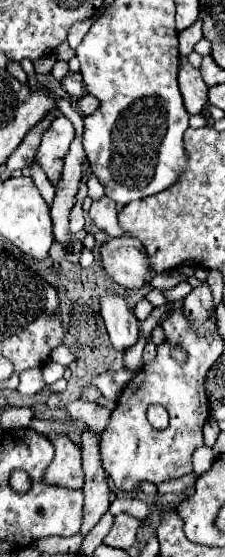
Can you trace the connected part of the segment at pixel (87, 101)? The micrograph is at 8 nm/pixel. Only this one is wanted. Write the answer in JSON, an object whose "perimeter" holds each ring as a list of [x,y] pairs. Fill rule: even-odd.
{"perimeter":[[[87,94],[87,96],[83,96],[83,98],[77,100],[77,108],[79,108],[79,114],[89,116],[89,114],[93,114],[97,110],[97,98]]]}

